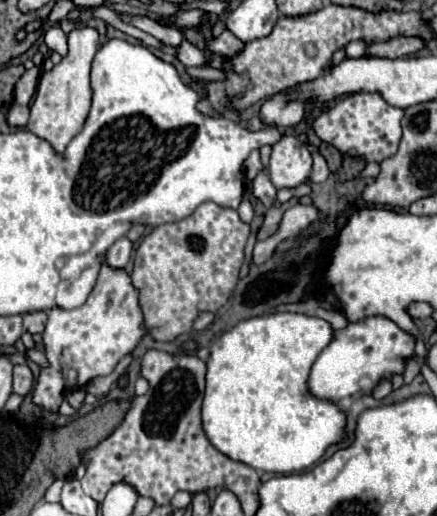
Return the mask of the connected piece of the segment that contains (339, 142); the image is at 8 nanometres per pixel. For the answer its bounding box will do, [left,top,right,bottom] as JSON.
[313,94,403,164]

